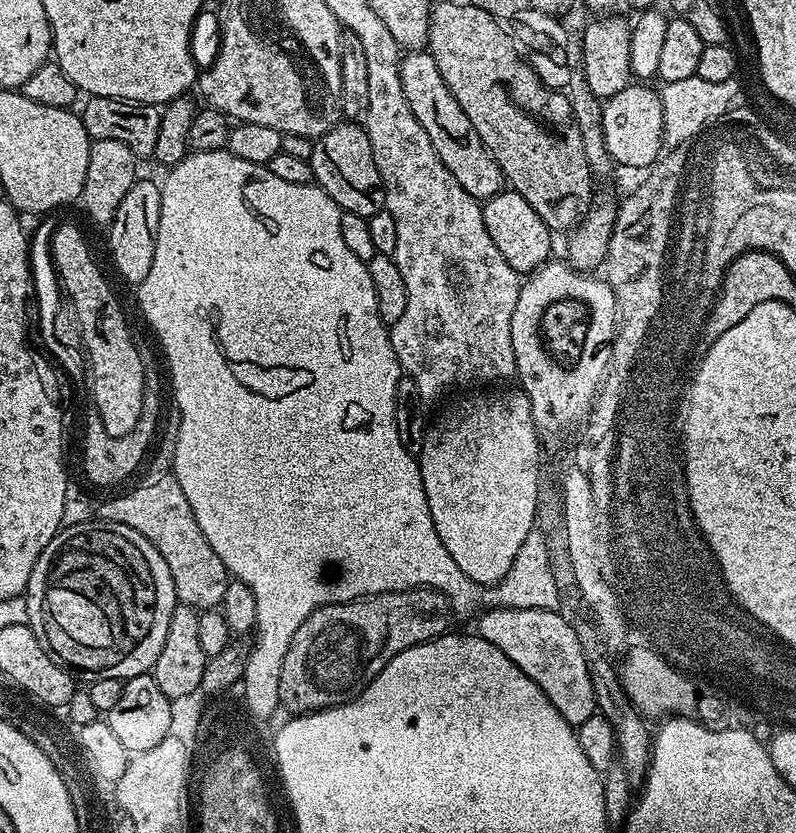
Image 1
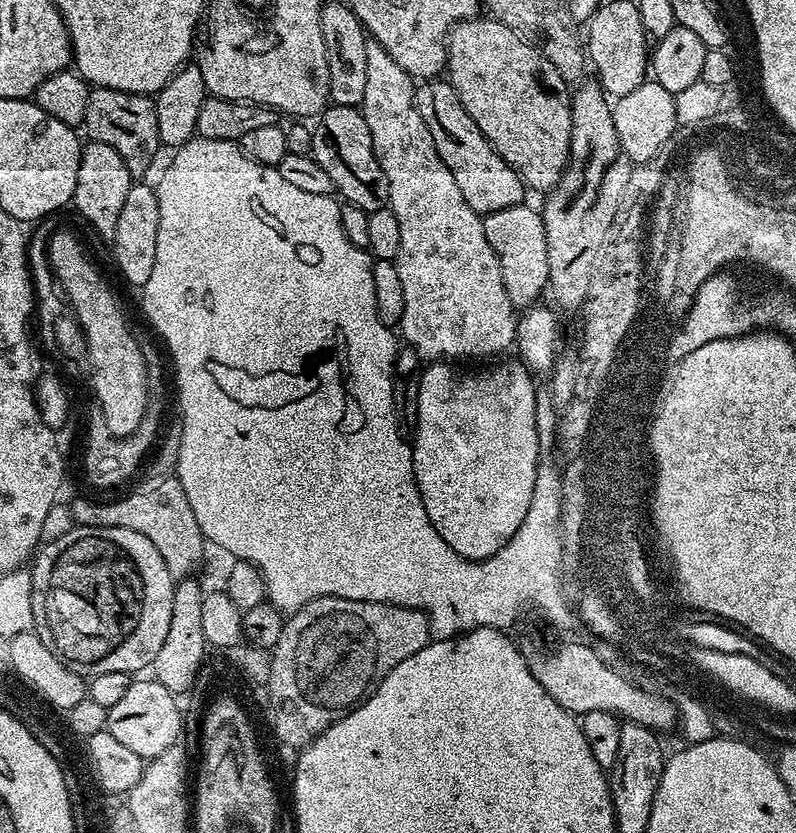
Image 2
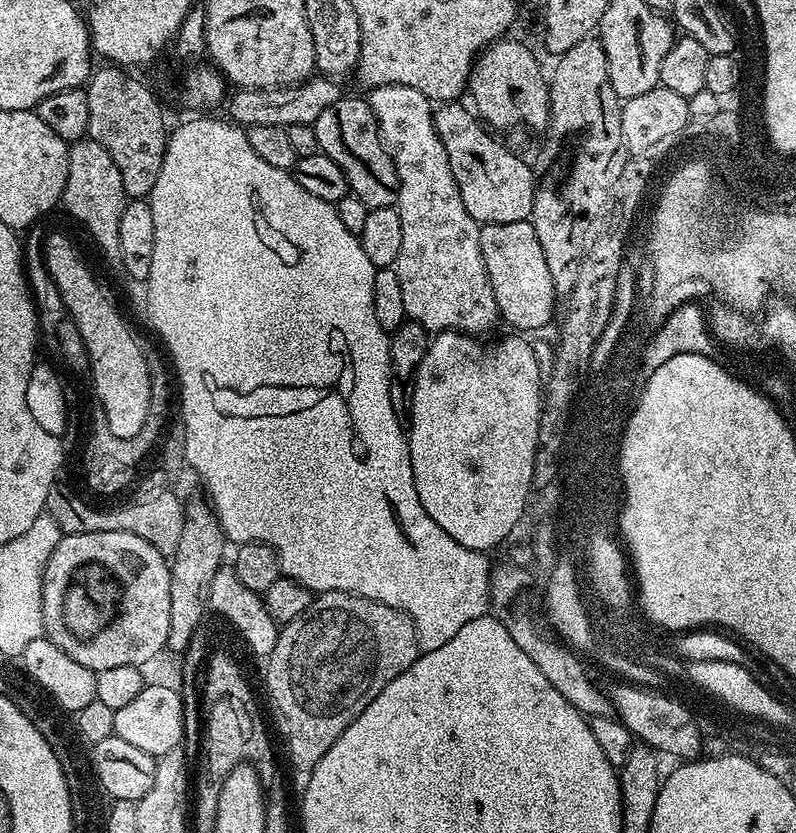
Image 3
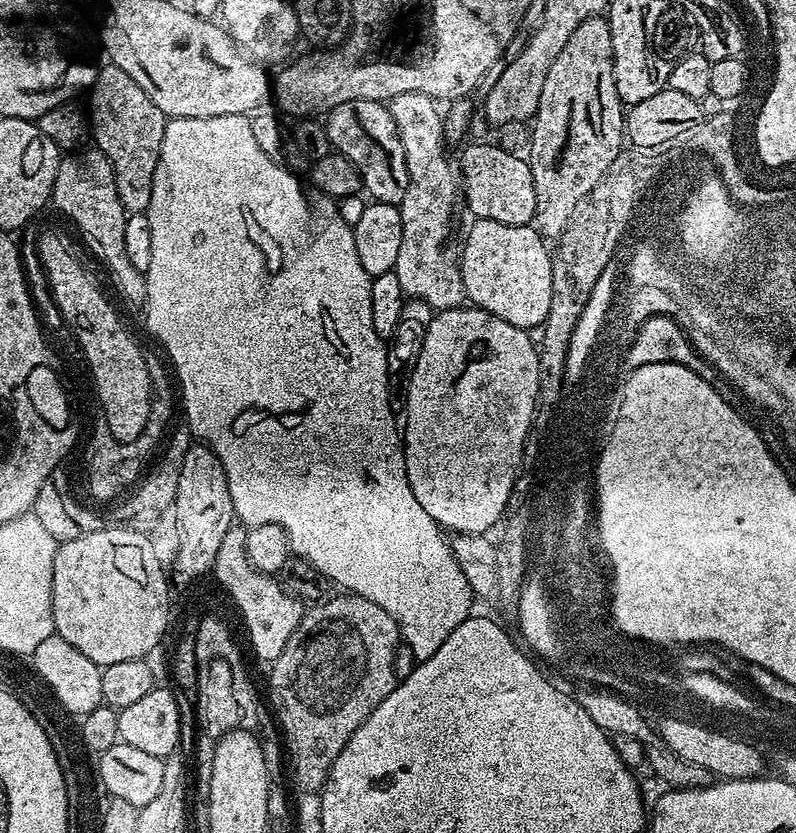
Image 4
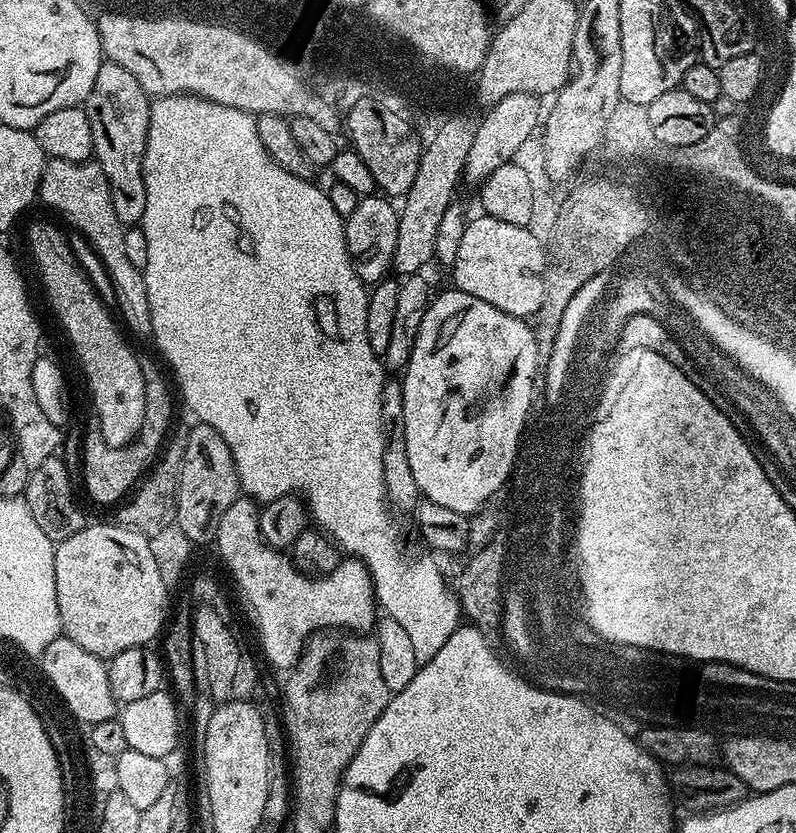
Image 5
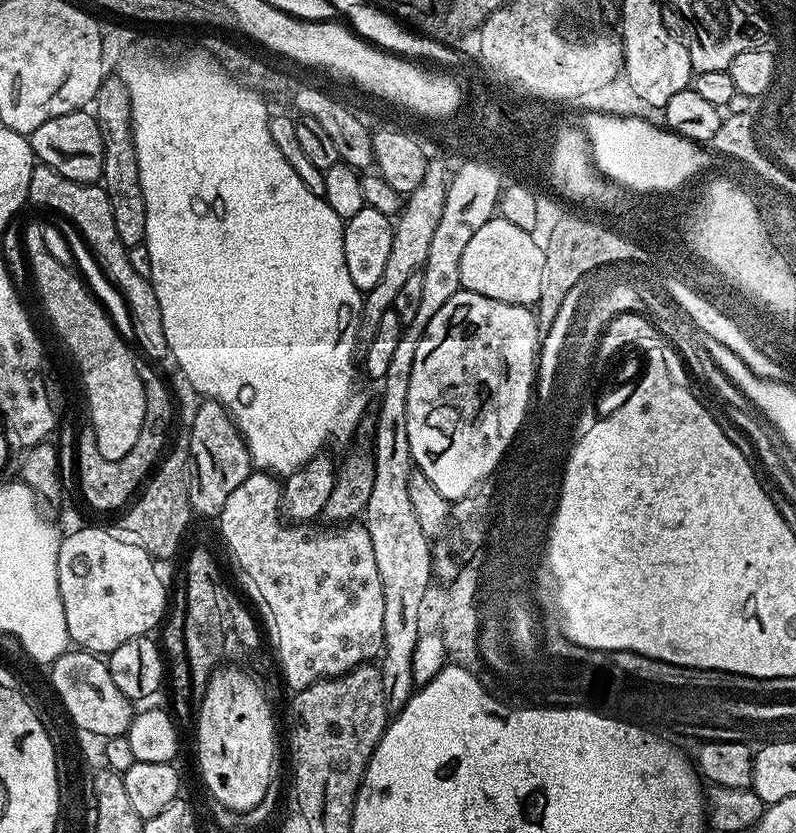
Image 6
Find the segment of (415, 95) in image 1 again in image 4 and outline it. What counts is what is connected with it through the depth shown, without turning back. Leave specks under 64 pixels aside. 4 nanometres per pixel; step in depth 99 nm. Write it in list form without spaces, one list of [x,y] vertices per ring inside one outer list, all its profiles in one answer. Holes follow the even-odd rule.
[[[467,144],[463,145],[460,164],[458,160],[458,172],[462,177],[462,200],[468,203],[471,215],[477,220],[502,222],[506,226],[531,225],[536,218],[535,190],[527,159],[496,144]]]

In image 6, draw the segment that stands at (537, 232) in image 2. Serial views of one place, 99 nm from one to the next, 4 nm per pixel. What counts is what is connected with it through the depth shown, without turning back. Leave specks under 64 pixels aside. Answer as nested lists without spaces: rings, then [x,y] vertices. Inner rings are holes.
[[[494,218],[481,226],[474,238],[470,238],[466,250],[462,250],[460,286],[463,291],[482,294],[498,302],[532,306],[542,291],[542,266],[542,252],[530,232],[509,220]]]

